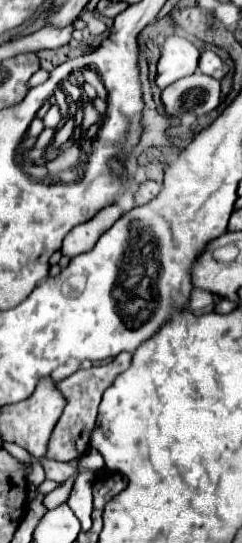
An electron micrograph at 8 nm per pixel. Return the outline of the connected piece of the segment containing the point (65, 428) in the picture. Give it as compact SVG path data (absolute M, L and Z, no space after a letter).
M121 352L117 358L113 358L111 362L103 364L103 366L91 366L87 370L77 370L75 374L71 374L69 378L61 380L57 384L59 392L65 396L67 400L67 406L51 434L51 440L49 440L49 458L51 460L59 460L59 462L69 462L69 460L75 460L75 458L81 458L83 452L87 450L89 446L89 434L91 434L91 426L95 426L95 420L97 420L97 412L99 412L99 404L101 404L101 396L103 392L113 384L115 376L121 374L123 370L127 370L131 364L131 354L129 352Z

